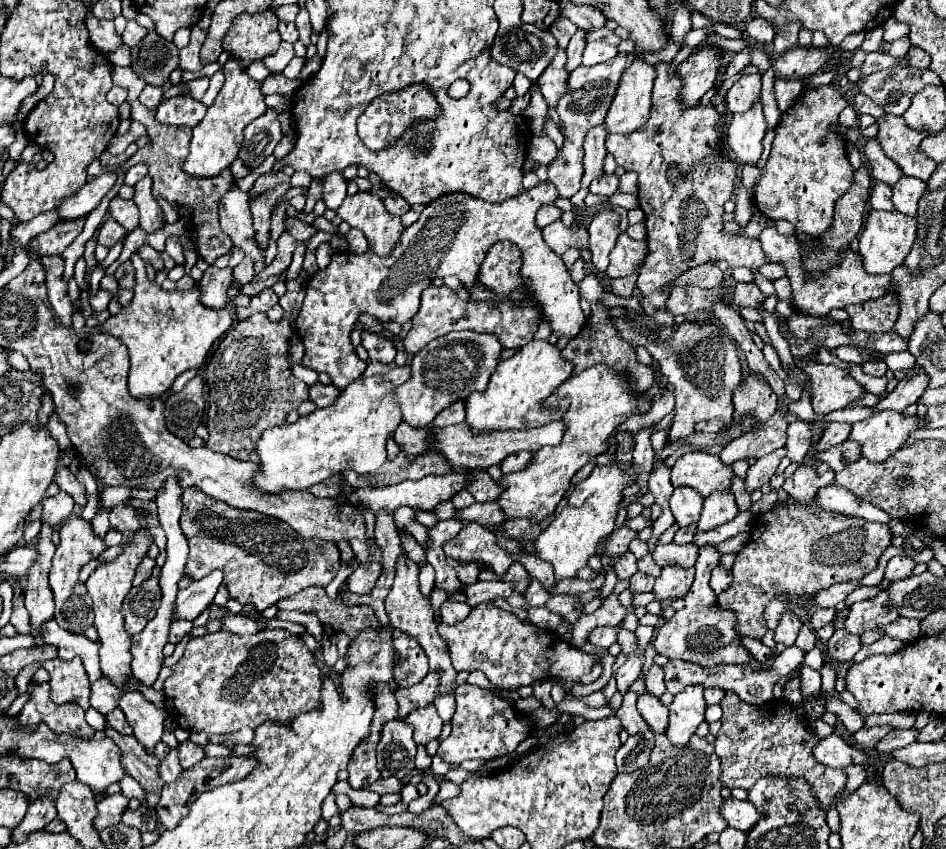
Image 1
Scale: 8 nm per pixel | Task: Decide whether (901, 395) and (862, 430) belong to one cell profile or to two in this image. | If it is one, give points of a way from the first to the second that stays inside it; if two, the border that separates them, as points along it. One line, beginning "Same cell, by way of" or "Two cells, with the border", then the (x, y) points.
Two cells, with the border (874, 412), (887, 410), (895, 413), (903, 413)

